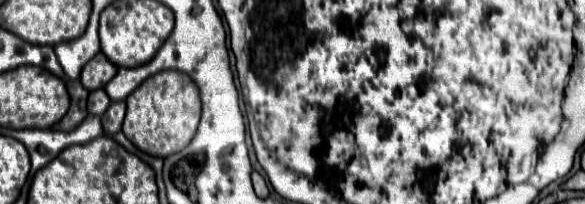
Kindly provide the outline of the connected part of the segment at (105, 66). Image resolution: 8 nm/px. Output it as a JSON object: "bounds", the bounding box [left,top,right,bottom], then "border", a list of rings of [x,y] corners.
{"bounds":[80,53,118,91],"border":[[[98,53],[94,55],[82,69],[82,75],[80,75],[80,83],[92,91],[92,89],[102,89],[114,75],[116,75],[118,67],[112,65],[110,61],[106,61],[104,53]]]}

